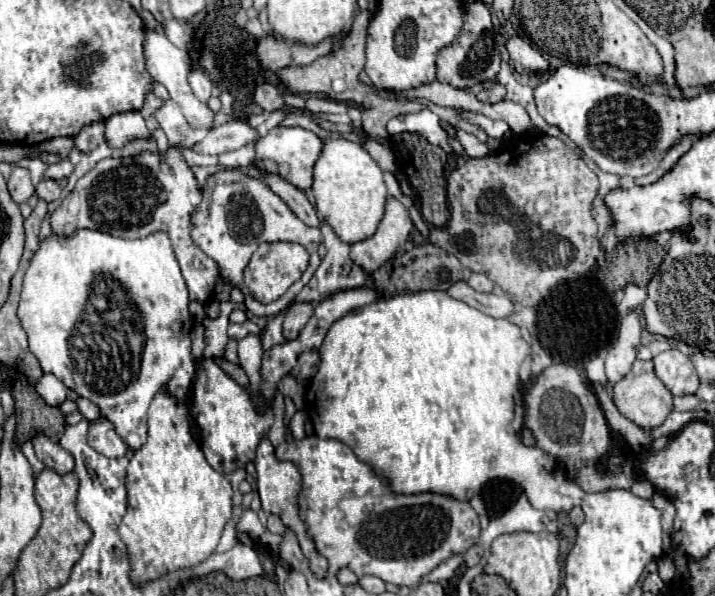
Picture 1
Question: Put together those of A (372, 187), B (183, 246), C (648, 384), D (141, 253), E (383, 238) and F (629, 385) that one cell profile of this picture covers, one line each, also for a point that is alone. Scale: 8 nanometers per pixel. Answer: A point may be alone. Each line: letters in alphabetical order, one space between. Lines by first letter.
A
B
C F
D
E

